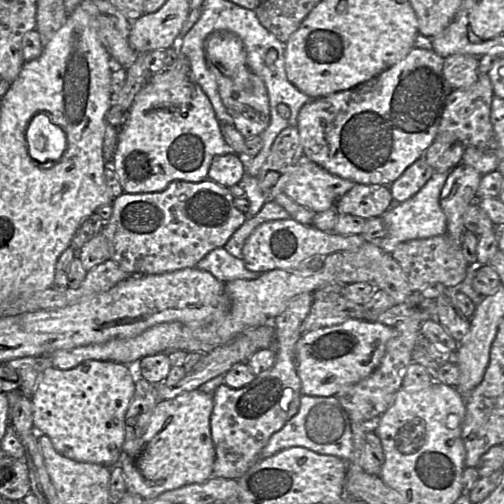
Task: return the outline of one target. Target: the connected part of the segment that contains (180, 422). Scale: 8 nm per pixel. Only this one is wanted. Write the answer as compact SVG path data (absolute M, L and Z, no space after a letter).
M197 389L156 404L144 435L134 442L131 451L123 451L119 464L123 470L126 490L142 500L189 484L201 484L213 476L215 448L210 419L212 394Z

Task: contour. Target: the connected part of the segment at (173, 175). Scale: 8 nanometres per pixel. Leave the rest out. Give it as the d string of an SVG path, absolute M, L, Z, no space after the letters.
M190 77L175 87L165 90L153 89L149 81L136 94L118 138L112 160L123 192L131 194L162 192L176 180L201 182L207 178L208 170L215 156L233 154L225 142L222 123L216 118L213 107L202 89Z

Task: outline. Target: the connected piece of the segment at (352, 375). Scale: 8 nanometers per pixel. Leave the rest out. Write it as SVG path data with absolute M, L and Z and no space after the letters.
M356 319L303 334L295 346L301 394L334 396L344 388L366 378L379 366L386 351L386 344L394 336L393 327Z

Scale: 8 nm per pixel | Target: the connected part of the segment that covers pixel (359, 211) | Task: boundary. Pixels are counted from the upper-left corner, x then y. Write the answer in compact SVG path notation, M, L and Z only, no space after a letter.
M356 184L335 204L338 214L348 214L365 220L382 217L392 206L393 197L389 186Z

